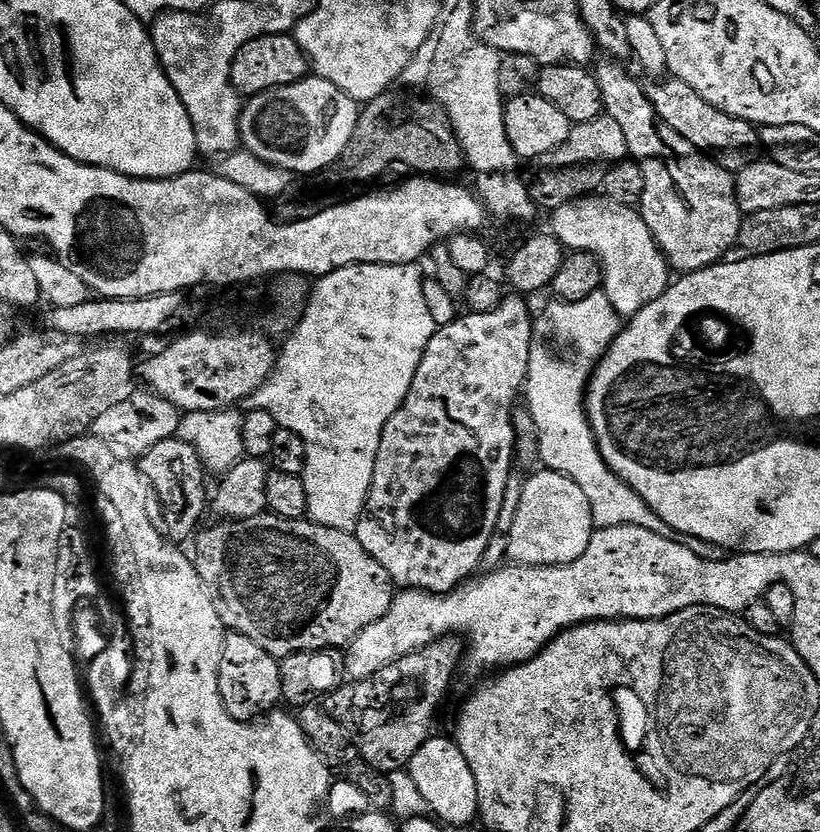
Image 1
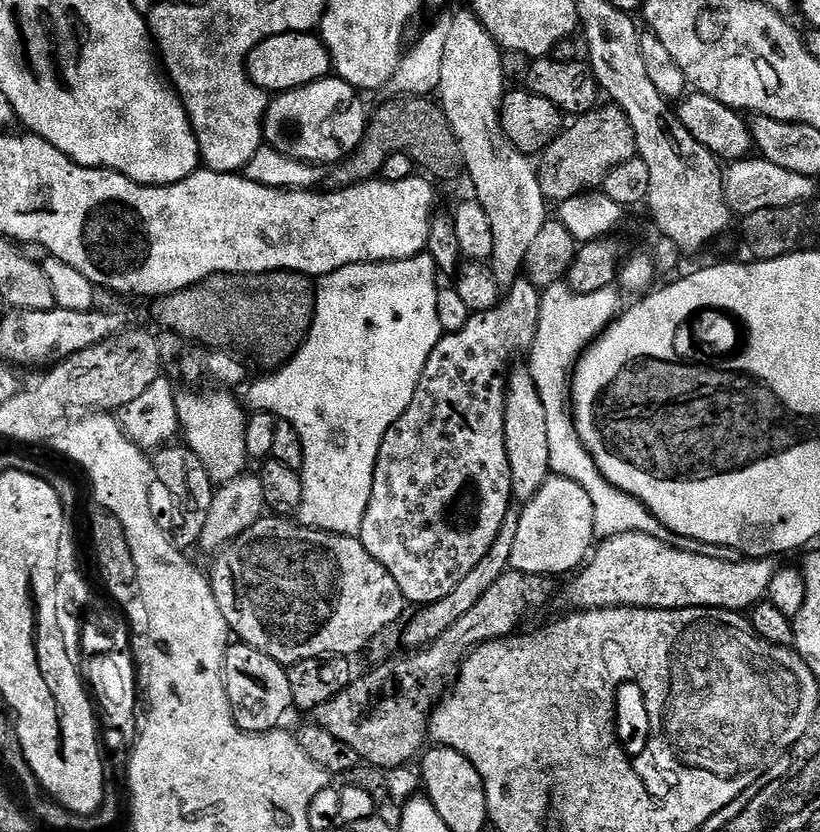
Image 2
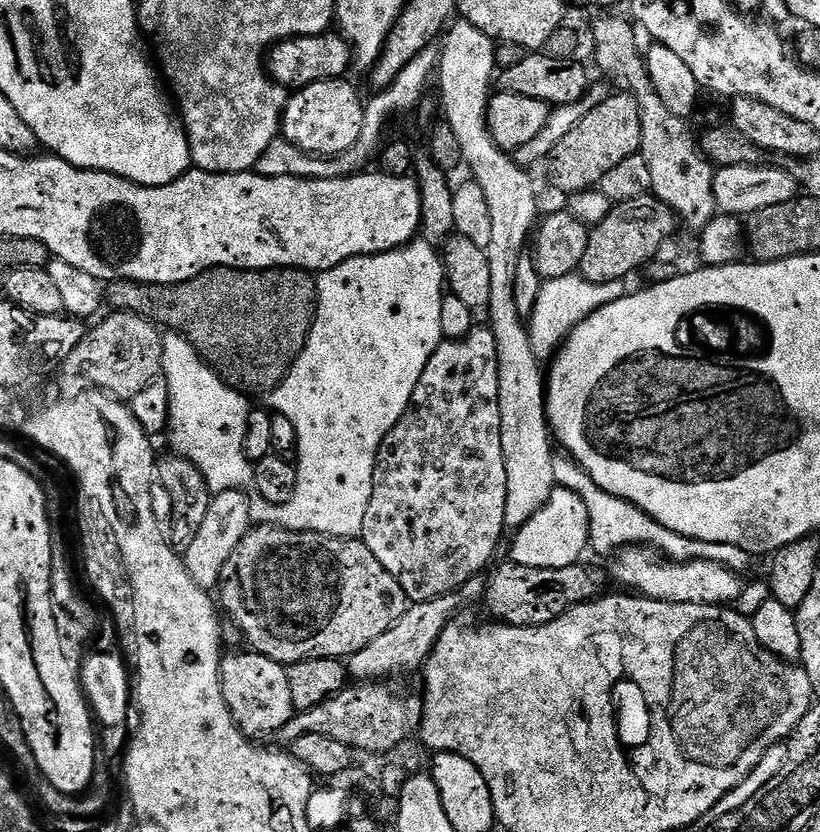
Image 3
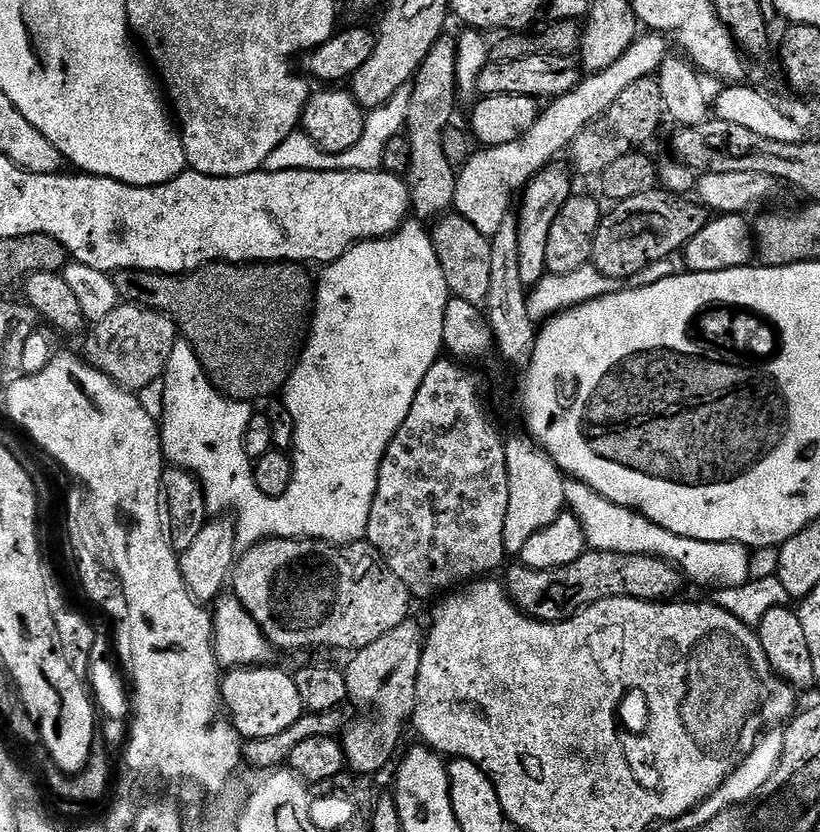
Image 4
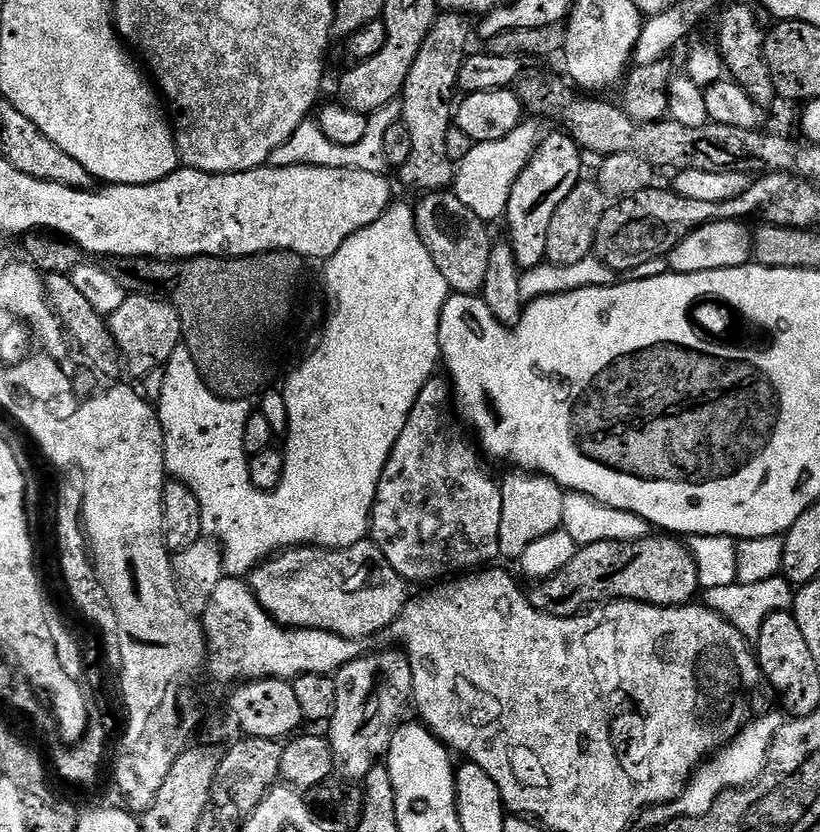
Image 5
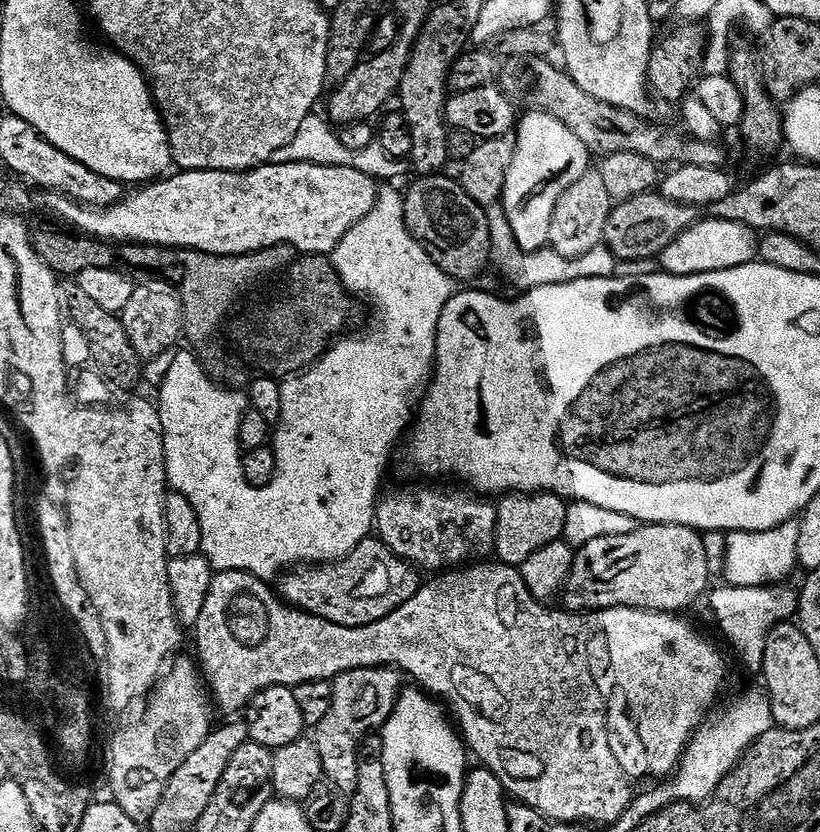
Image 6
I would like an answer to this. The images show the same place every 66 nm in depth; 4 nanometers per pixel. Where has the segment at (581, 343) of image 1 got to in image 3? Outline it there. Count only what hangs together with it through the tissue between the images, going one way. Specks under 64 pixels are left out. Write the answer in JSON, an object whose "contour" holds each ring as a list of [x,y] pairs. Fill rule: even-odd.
{"contour":[[[575,272],[563,278],[543,281],[534,304],[534,310],[527,319],[528,337],[531,349],[542,362],[549,361],[555,357],[560,345],[586,317],[597,312],[604,305],[620,298],[619,280],[614,283],[592,283]],[[567,455],[556,456],[554,478],[559,487],[578,494],[578,498],[582,498],[582,502],[586,504],[588,542],[591,551],[615,554],[625,548],[643,546],[653,553],[659,554],[663,559],[678,564],[684,564],[688,560],[709,560],[726,566],[731,572],[741,574],[747,574],[752,568],[754,557],[751,552],[742,550],[738,546],[730,546],[722,542],[711,544],[671,532],[666,526],[662,526],[657,520],[650,518],[641,508],[636,508],[630,502],[599,488],[594,482],[594,478],[590,478],[590,474],[586,474],[586,470],[582,470],[580,465]]]}

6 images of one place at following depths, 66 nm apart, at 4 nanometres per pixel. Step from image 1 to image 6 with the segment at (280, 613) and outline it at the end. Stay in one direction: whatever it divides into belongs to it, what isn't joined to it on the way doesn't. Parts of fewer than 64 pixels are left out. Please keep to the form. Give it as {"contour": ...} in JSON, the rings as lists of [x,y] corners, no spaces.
{"contour":[[[369,538],[363,540],[343,560],[337,560],[331,564],[297,566],[285,571],[278,580],[278,595],[284,603],[291,604],[294,608],[302,608],[305,612],[314,614],[318,618],[326,618],[338,626],[361,628],[394,614],[394,610],[398,610],[398,606],[410,602],[410,598],[414,598],[414,594],[422,587],[420,576],[421,573],[417,569],[407,564],[405,560],[399,560],[380,539]]]}

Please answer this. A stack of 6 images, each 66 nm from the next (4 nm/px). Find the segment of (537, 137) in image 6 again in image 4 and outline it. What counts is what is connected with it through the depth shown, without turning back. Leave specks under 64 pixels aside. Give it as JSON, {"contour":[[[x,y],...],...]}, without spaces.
{"contour":[[[553,162],[548,167],[541,169],[539,173],[523,189],[520,200],[520,216],[516,220],[518,230],[518,270],[522,274],[522,282],[526,286],[539,283],[548,272],[546,266],[546,242],[550,242],[550,226],[554,226],[554,218],[558,218],[558,210],[573,195],[573,173]]]}

